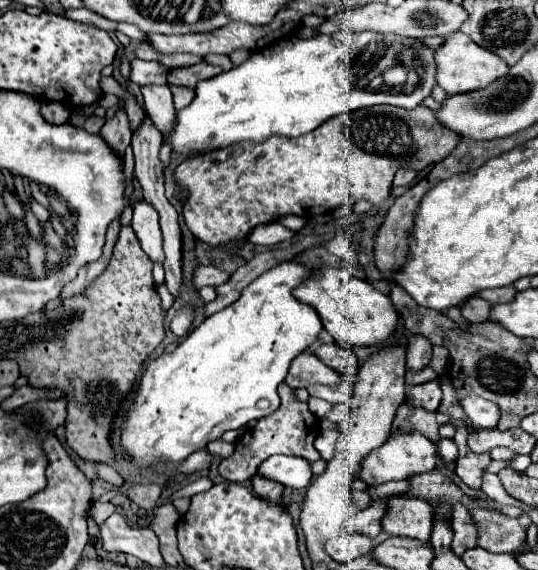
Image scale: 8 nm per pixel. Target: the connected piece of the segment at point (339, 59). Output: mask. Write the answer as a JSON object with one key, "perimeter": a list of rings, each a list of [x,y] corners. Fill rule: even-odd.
{"perimeter":[[[336,31],[334,35],[316,35],[312,39],[280,41],[250,55],[250,59],[240,67],[200,81],[194,101],[178,111],[176,129],[168,135],[168,141],[178,153],[200,155],[242,141],[262,143],[270,135],[298,137],[314,131],[318,125],[336,115],[372,105],[394,105],[410,111],[418,107],[436,85],[434,51],[428,47],[422,49],[416,43],[420,41],[400,35],[382,35],[376,31]],[[378,41],[400,45],[410,43],[410,47],[420,51],[420,83],[412,93],[392,95],[360,89],[360,83],[354,79],[354,61],[368,47],[368,43]]]}

